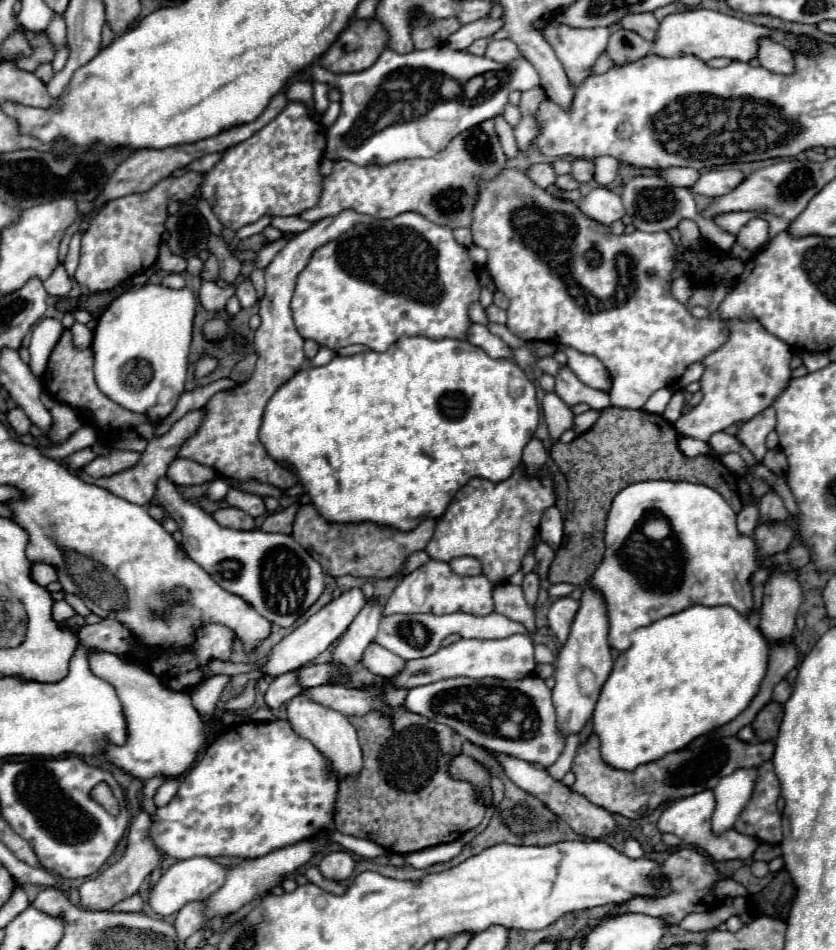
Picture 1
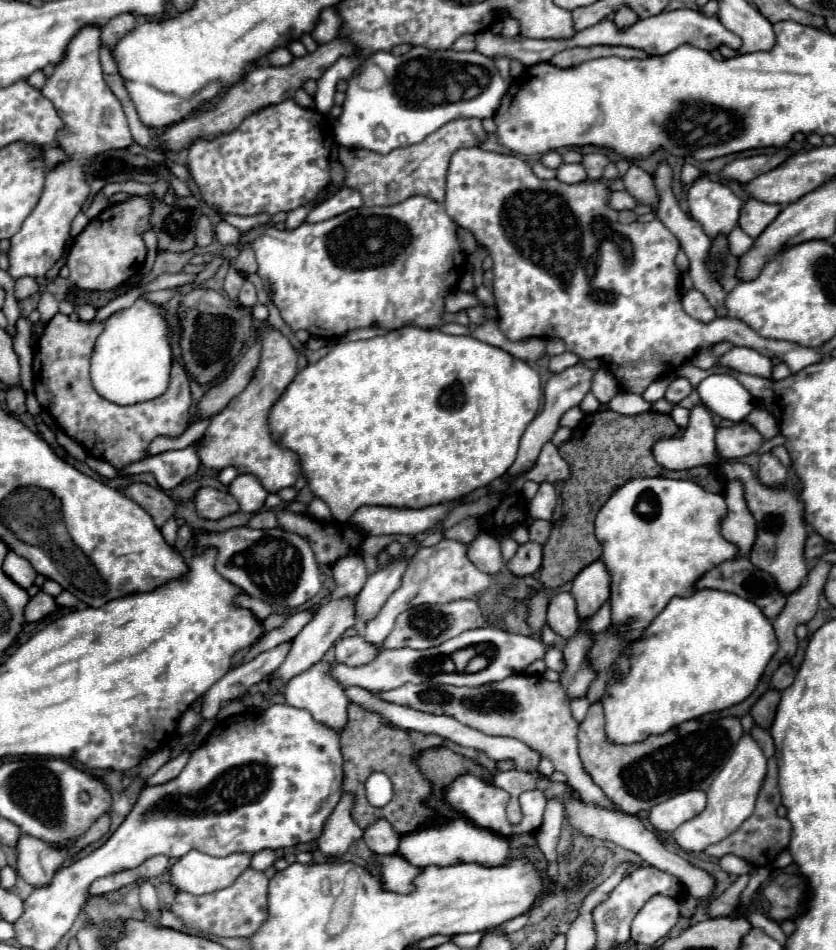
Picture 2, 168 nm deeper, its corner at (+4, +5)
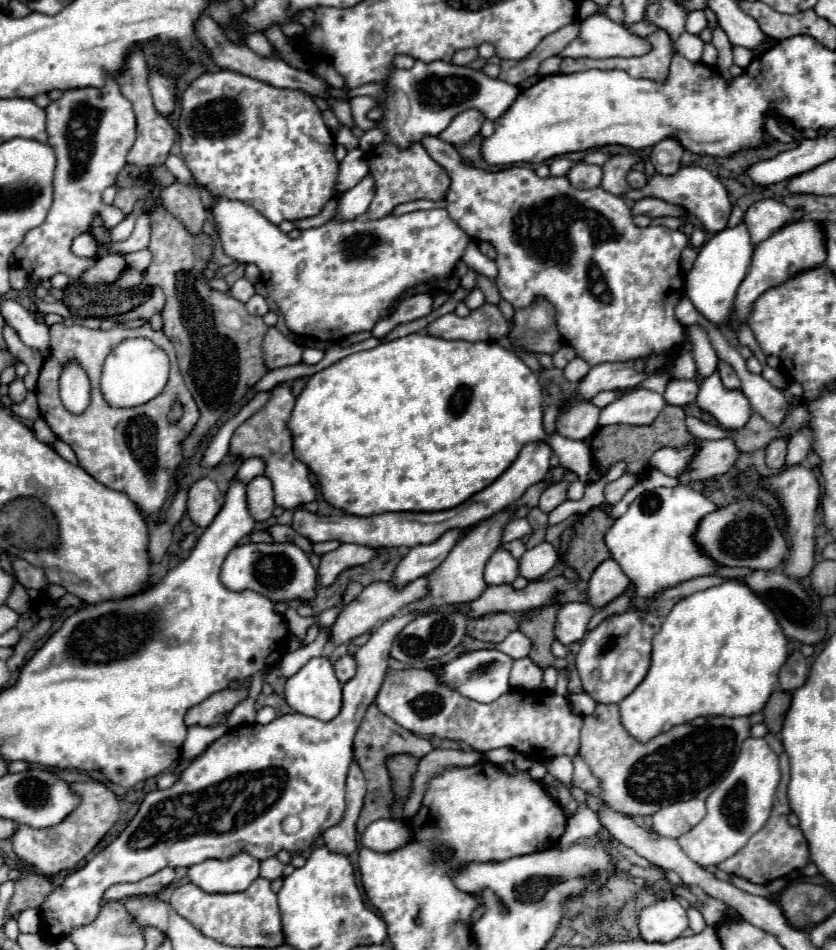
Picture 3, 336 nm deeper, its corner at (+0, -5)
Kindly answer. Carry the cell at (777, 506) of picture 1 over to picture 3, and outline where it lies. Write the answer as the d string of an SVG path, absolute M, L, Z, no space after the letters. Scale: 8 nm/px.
M774 438L766 448L766 464L770 468L782 468L786 458L786 438Z

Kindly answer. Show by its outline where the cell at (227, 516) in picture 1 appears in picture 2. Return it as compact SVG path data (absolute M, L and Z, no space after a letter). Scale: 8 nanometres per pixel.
M200 488L198 494L194 496L194 504L196 504L198 514L208 520L222 520L240 510L240 506L238 506L236 498L232 498L232 494L212 490L212 488Z

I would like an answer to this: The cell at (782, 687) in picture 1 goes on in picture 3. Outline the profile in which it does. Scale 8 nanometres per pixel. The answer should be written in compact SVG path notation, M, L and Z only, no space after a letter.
M794 650L786 664L780 668L780 678L778 678L778 684L782 690L786 692L792 692L796 688L800 688L804 684L808 676L808 666L806 666L806 658L800 650Z

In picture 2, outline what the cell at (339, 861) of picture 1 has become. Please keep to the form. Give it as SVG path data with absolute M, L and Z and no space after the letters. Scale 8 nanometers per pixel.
M342 794L338 806L334 808L332 816L328 818L324 826L324 834L318 840L318 848L328 858L342 856L350 848L350 844L362 838L364 834L364 830L356 826L356 822L350 816L352 802L354 802L352 794Z

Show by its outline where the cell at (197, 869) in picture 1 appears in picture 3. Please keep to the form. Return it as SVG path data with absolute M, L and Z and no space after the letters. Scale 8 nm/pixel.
M238 852L228 860L204 860L188 868L190 882L206 892L242 892L246 890L260 872L260 860L248 852Z

